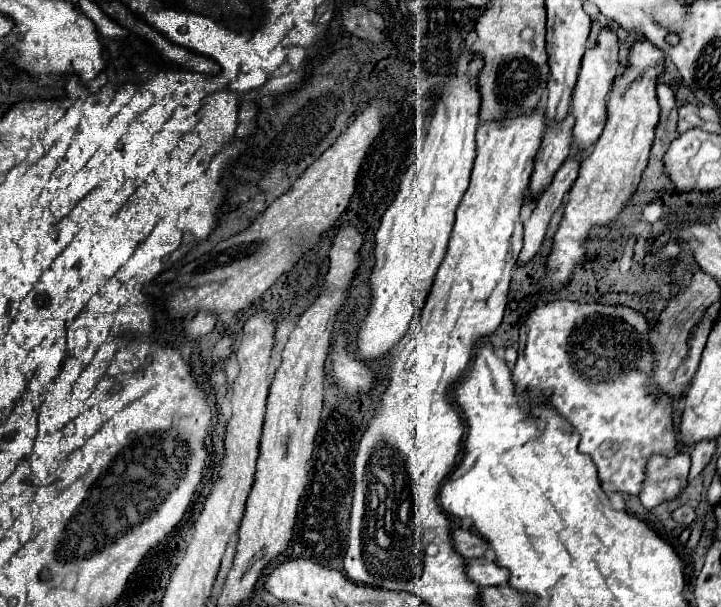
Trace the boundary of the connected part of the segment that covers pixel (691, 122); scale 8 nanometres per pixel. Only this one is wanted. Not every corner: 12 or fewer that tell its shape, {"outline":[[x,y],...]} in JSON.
{"outline":[[695,104],[679,108],[679,134],[701,128],[705,122],[699,118]]}

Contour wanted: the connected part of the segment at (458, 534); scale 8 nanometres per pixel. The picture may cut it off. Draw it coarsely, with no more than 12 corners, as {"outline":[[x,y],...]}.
{"outline":[[465,528],[453,530],[455,552],[481,558],[487,542]]}

